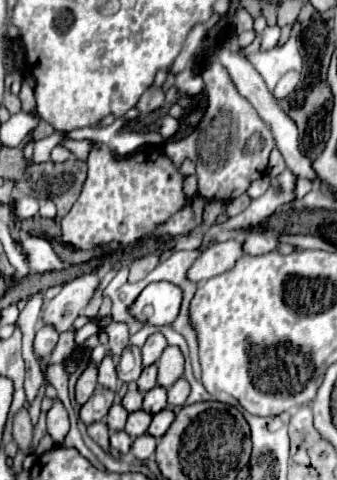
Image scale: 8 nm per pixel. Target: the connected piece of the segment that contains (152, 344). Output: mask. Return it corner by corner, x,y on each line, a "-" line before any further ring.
152,333
152,335
146,339
144,347
142,347
142,361
144,361
144,365
148,367
148,365
156,363
166,345
168,345
168,343
166,343
166,337
164,337
162,333

